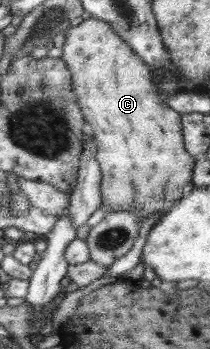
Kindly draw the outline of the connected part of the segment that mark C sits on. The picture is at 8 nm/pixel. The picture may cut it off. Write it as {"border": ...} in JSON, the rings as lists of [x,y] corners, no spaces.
{"border":[[[90,17],[79,25],[69,27],[65,30],[65,44],[62,46],[61,59],[66,62],[67,69],[73,72],[71,82],[73,82],[74,92],[79,90],[79,102],[83,102],[83,114],[87,114],[87,124],[95,132],[95,142],[97,143],[97,152],[95,160],[99,163],[101,169],[101,203],[109,206],[110,212],[118,210],[127,210],[130,214],[139,217],[139,222],[144,221],[148,216],[159,212],[160,216],[165,215],[171,207],[181,198],[181,192],[185,184],[191,182],[191,172],[193,172],[193,155],[186,150],[185,136],[181,136],[181,120],[179,120],[179,111],[174,108],[167,108],[161,96],[157,94],[157,88],[153,84],[153,78],[149,74],[147,63],[143,64],[143,59],[127,44],[127,42],[113,29],[107,21],[97,17]]]}

